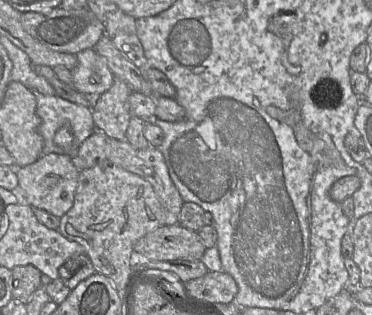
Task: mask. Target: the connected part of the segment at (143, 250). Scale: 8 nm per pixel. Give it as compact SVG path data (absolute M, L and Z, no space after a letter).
M179 223L160 226L134 245L134 252L152 261L199 261L206 249L197 232Z

